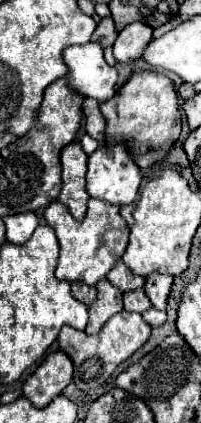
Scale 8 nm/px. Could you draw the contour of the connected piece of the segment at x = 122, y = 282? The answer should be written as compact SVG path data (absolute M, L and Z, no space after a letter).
M117 262L117 266L111 270L109 278L113 282L113 286L117 286L121 292L131 292L131 290L139 290L145 284L145 278L129 272L129 268L125 268L123 262Z

